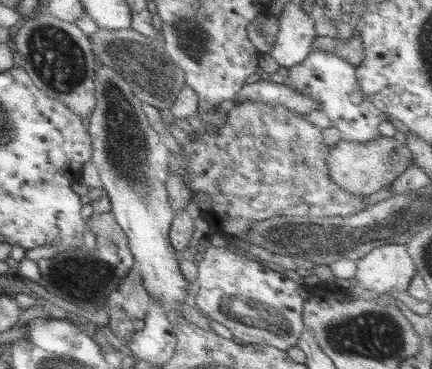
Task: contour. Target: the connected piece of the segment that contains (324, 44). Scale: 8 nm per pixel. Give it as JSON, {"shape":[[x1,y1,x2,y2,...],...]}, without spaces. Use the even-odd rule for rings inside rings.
{"shape":[[353,32,347,39,339,39,338,37,314,36,311,43,311,50,320,50,321,52,331,53,347,63,356,67,363,62,362,42,358,35]]}

